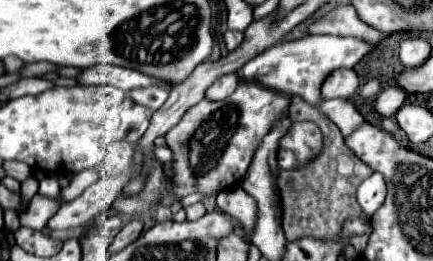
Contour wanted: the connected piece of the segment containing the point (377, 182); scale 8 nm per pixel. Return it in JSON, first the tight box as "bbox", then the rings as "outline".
{"bbox":[356,173,387,216],"outline":[[[373,173],[367,177],[359,189],[356,197],[362,210],[369,216],[372,216],[384,203],[387,195],[387,186],[383,181],[383,175]]]}

